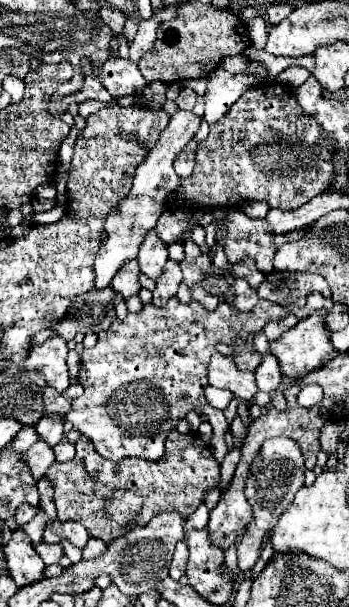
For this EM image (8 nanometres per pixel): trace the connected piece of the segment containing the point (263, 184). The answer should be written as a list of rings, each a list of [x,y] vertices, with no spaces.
[[[263,83],[251,91],[247,91],[229,113],[225,113],[219,121],[211,125],[209,139],[201,141],[197,147],[197,165],[191,177],[183,179],[181,189],[173,201],[173,207],[183,203],[195,203],[203,207],[239,207],[243,201],[265,201],[269,207],[291,211],[315,195],[319,195],[333,177],[331,165],[333,141],[329,135],[313,121],[313,117],[305,115],[293,97],[293,89],[279,83]]]

